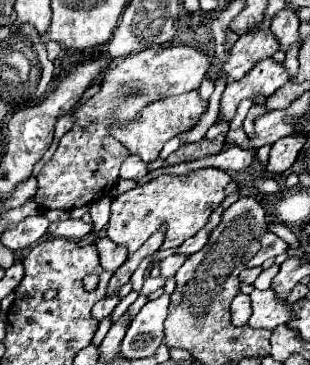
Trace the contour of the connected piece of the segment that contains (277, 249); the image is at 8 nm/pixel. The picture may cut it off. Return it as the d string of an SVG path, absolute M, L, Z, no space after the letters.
M264 234L264 236L260 238L260 242L262 242L262 248L260 248L260 252L246 264L248 268L260 266L264 260L276 258L278 254L284 254L284 252L288 250L288 244L282 242L282 238L278 238L278 236L274 236L274 234Z

